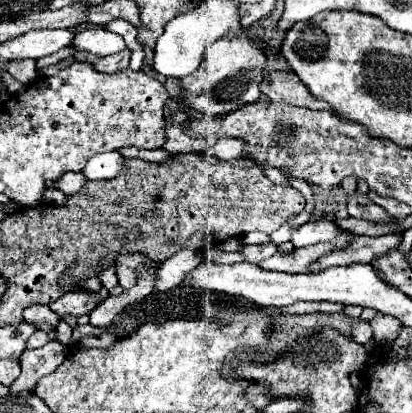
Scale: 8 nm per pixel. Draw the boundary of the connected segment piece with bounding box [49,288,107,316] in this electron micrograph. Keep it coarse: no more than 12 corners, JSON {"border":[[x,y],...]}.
{"border":[[69,292],[51,302],[51,310],[63,314],[91,314],[107,296]]}

